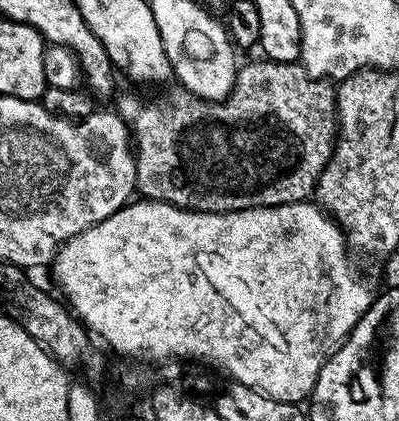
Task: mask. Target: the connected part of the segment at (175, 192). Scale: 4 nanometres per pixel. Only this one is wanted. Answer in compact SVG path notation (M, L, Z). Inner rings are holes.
M258 59L240 68L235 75L235 85L231 94L224 101L201 101L193 99L191 94L182 87L175 87L172 93L164 95L160 101L142 101L139 97L127 93L119 101L117 112L127 122L133 138L135 151L135 188L144 198L152 201L164 201L182 209L192 209L198 213L236 213L242 209L260 209L274 205L288 205L298 201L306 201L315 192L315 184L321 171L329 163L331 152L335 149L337 136L337 114L335 111L335 90L332 82L321 77L310 77L302 63L290 61L268 61ZM195 129L196 149L191 146L191 132Z

